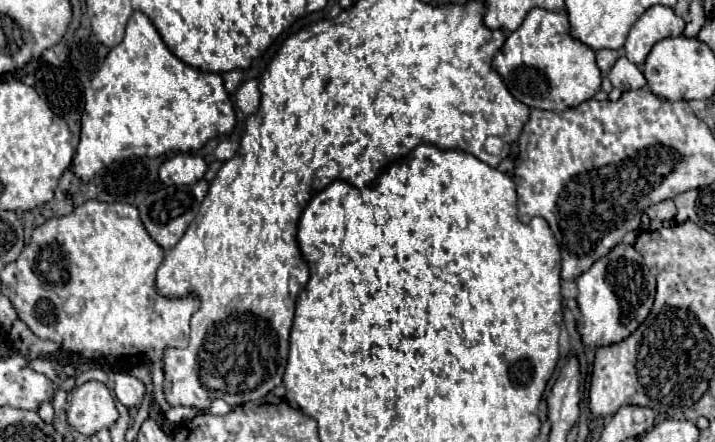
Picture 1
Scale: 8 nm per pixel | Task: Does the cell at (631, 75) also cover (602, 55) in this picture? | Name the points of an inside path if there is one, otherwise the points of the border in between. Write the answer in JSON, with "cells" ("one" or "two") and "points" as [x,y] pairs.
{"cells":"two","points":[[607,77],[608,73],[611,71],[611,68],[619,59],[621,52]]}

